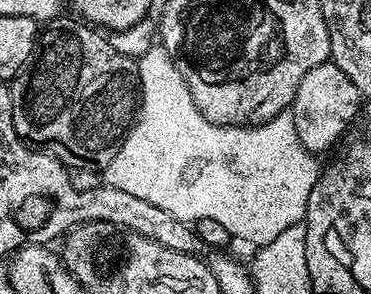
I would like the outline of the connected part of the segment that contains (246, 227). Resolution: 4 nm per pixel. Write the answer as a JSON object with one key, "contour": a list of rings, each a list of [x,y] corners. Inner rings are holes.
{"contour":[[[153,47],[149,51],[145,51],[145,55],[138,58],[137,64],[141,86],[139,112],[134,125],[127,133],[127,138],[123,140],[121,151],[117,151],[113,163],[107,165],[106,184],[121,187],[121,191],[129,191],[129,195],[137,195],[137,199],[149,199],[149,203],[157,203],[163,210],[169,211],[177,219],[188,223],[194,223],[197,219],[214,219],[215,222],[223,224],[225,231],[229,231],[232,238],[239,240],[240,237],[243,241],[252,241],[255,247],[273,243],[277,235],[288,232],[294,224],[302,222],[306,218],[309,191],[313,191],[313,187],[319,182],[321,165],[320,162],[315,162],[318,161],[316,154],[304,149],[301,139],[297,139],[297,127],[293,123],[290,112],[281,112],[263,125],[218,125],[205,119],[205,115],[201,115],[201,111],[197,111],[197,103],[193,103],[193,95],[189,95],[189,87],[185,83],[185,79],[181,79],[181,71],[177,71],[173,59],[162,47]]]}

